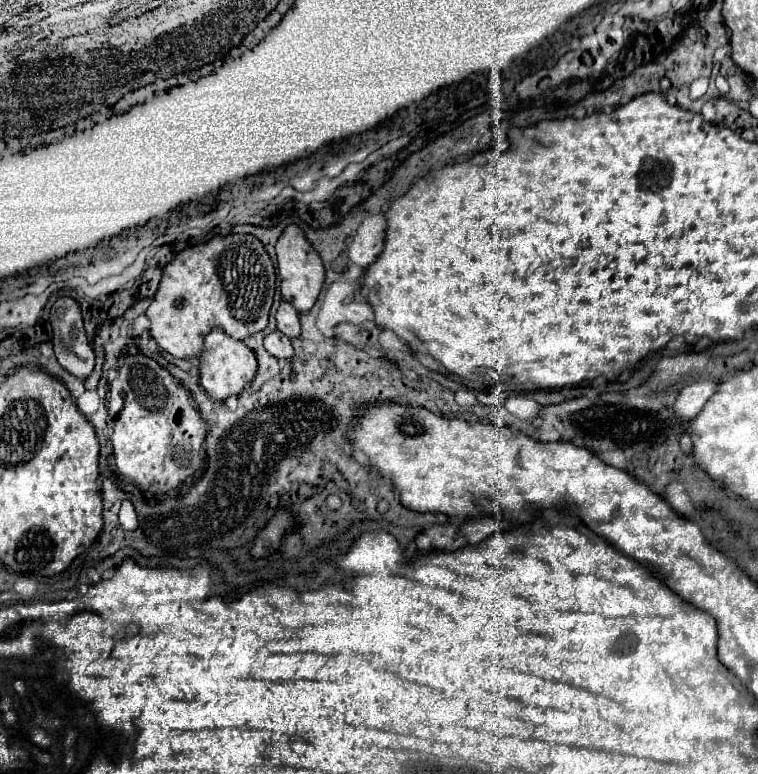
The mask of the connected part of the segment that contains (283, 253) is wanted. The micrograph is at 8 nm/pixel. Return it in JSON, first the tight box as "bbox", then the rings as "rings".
{"bbox":[275,224,325,312],"rings":[[[289,224],[283,230],[283,234],[277,240],[275,250],[277,250],[277,264],[279,264],[283,298],[289,300],[297,308],[297,312],[311,310],[311,306],[315,304],[315,300],[323,288],[323,280],[325,280],[325,268],[323,268],[319,254],[311,246],[311,242],[303,236],[301,228],[295,224]]]}

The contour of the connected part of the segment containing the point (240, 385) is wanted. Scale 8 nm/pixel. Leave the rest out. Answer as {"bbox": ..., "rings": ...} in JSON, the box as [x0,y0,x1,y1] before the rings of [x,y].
{"bbox":[199,328,257,402],"rings":[[[213,328],[205,336],[203,354],[199,356],[199,372],[201,372],[201,386],[205,388],[205,392],[211,398],[223,402],[231,394],[241,394],[243,388],[255,378],[257,358],[243,340],[235,340],[229,334],[225,334],[225,330]]]}

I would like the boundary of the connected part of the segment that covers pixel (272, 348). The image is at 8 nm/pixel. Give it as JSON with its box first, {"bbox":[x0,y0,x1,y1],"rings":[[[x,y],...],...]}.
{"bbox":[265,330,293,358],"rings":[[[273,330],[271,334],[265,336],[265,348],[267,348],[275,358],[291,358],[291,354],[293,354],[291,340],[289,340],[281,330]]]}

